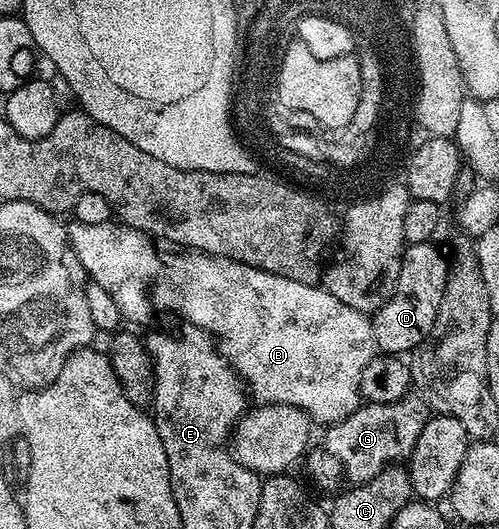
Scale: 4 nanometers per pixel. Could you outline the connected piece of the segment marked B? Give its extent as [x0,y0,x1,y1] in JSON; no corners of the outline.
[67,221,378,425]

